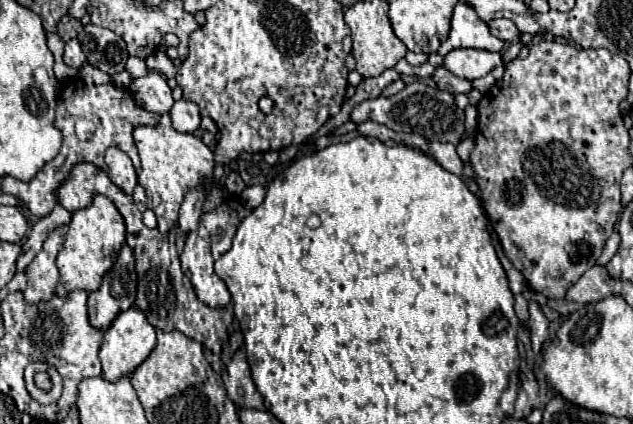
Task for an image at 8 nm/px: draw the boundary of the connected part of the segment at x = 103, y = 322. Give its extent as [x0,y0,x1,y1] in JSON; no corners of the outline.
[87,244,137,330]

